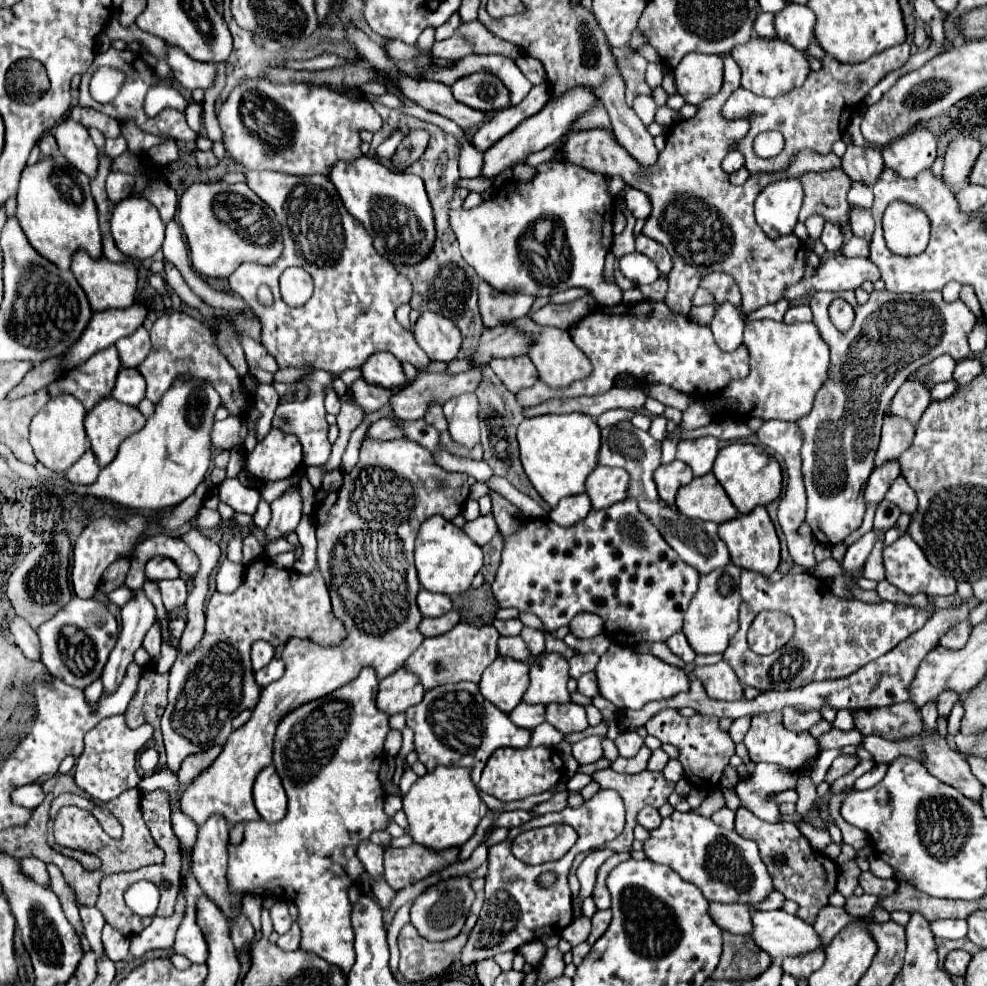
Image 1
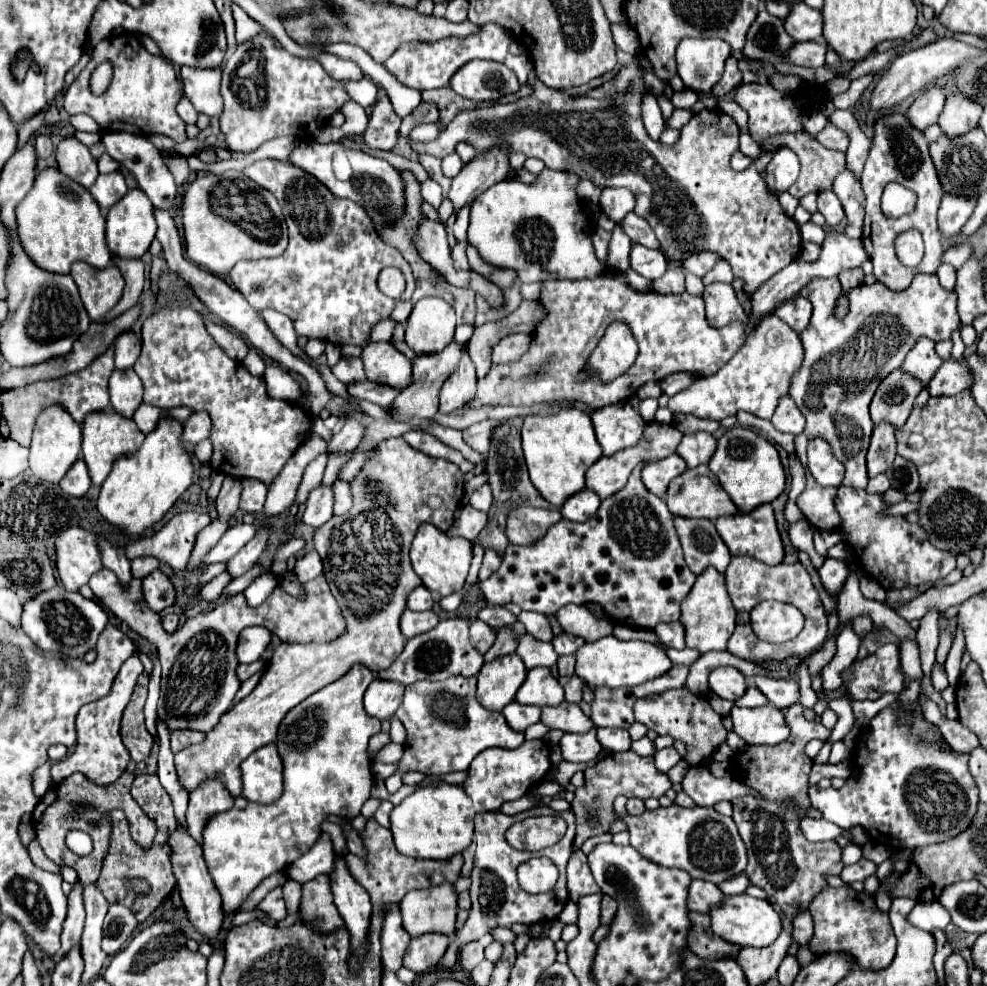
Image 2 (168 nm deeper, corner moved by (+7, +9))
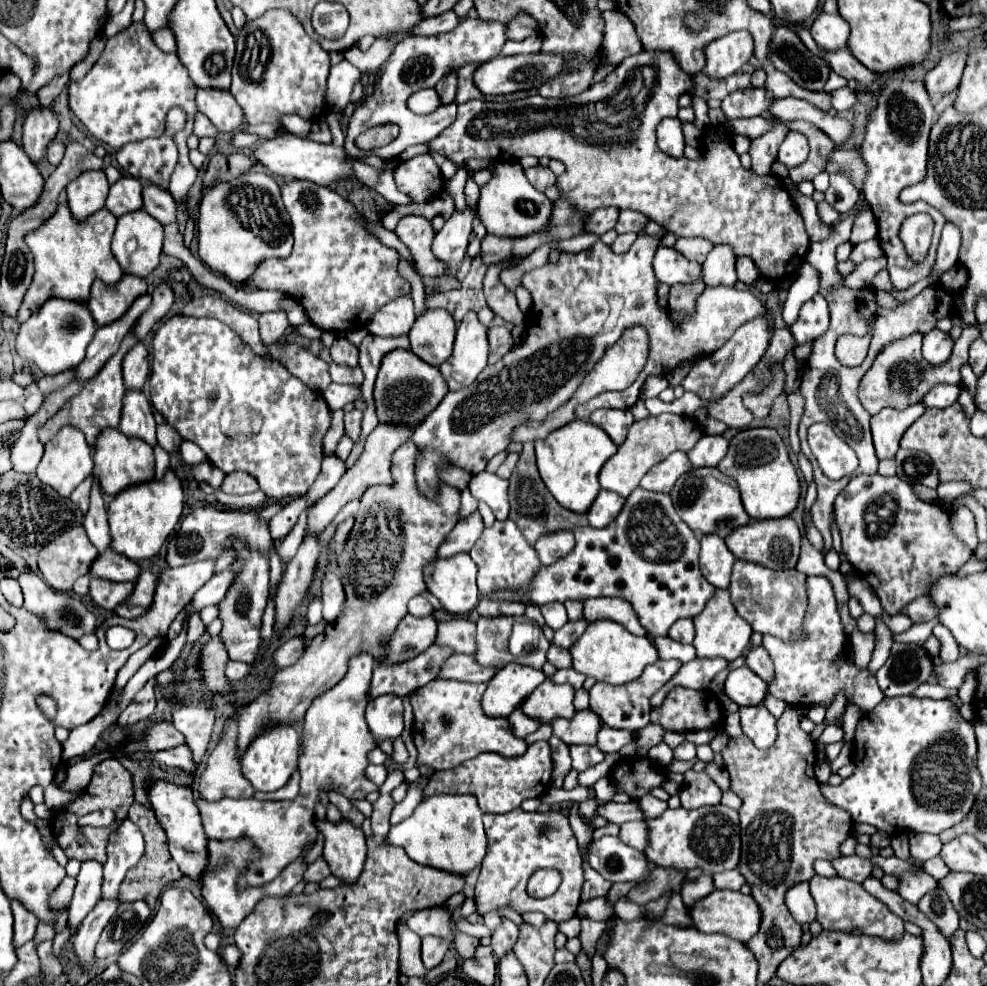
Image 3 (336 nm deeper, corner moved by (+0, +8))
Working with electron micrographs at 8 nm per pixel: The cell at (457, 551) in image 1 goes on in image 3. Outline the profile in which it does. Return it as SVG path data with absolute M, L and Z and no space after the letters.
M468 553L454 555L452 559L434 559L432 563L424 565L424 581L428 591L440 599L442 607L450 613L462 615L476 607L478 603L478 587L476 587L476 563Z

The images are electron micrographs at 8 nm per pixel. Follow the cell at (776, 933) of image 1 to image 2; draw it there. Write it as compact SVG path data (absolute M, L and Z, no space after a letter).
M747 894L725 896L725 900L721 904L709 908L709 916L711 916L711 930L719 938L723 938L735 946L763 948L763 946L769 946L781 932L781 918L773 910L773 906L767 900L757 900Z

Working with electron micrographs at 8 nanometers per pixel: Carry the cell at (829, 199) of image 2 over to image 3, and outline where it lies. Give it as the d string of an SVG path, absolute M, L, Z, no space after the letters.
M838 173L838 175L830 175L830 187L824 193L826 201L840 213L840 215L848 215L856 209L858 201L860 201L860 193L856 191L856 187L846 179L846 175Z

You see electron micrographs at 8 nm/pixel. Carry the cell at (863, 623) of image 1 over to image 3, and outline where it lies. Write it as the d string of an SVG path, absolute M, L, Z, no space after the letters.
M736 561L732 571L732 603L740 617L744 617L752 631L766 633L778 639L800 639L804 635L804 611L808 609L808 593L806 593L806 575L788 569L788 571L772 571L752 561Z

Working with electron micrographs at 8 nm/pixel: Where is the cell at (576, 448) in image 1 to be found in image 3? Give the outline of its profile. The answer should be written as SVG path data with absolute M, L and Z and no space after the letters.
M574 419L568 427L560 427L560 431L552 431L552 435L544 439L536 439L534 447L540 477L554 499L574 513L586 513L600 491L598 473L618 449L612 439L608 439L608 435L604 435L604 431L600 431L594 423Z

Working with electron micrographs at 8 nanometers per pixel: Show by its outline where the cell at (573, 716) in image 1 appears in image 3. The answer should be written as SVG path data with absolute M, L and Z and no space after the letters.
M584 709L584 711L576 711L572 719L554 719L552 729L554 735L568 745L572 743L594 745L596 735L600 731L600 717L594 711Z

